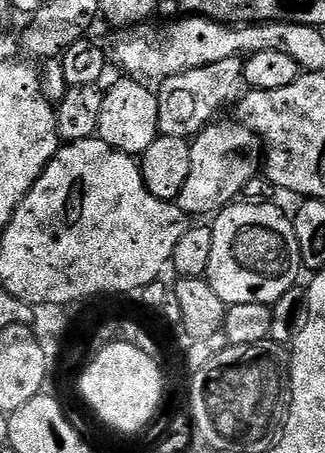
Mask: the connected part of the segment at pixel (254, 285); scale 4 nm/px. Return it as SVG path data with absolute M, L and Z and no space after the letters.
M233 202L211 224L214 250L210 252L208 283L228 307L277 303L302 275L298 237L291 218L272 203Z

